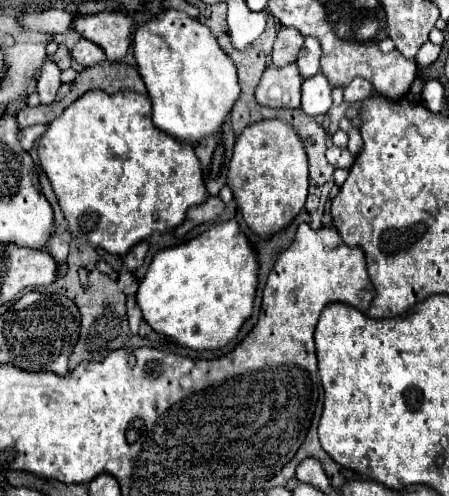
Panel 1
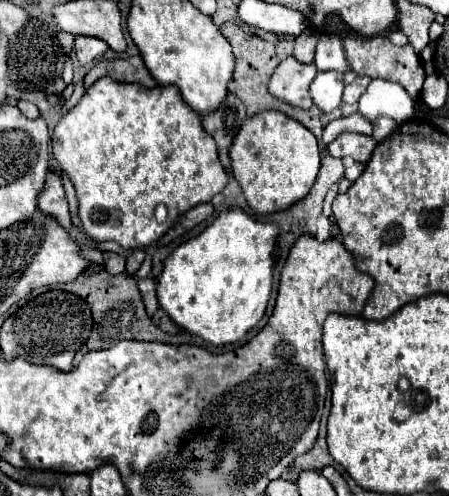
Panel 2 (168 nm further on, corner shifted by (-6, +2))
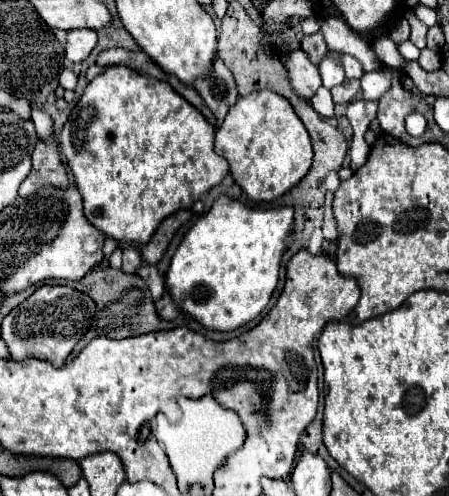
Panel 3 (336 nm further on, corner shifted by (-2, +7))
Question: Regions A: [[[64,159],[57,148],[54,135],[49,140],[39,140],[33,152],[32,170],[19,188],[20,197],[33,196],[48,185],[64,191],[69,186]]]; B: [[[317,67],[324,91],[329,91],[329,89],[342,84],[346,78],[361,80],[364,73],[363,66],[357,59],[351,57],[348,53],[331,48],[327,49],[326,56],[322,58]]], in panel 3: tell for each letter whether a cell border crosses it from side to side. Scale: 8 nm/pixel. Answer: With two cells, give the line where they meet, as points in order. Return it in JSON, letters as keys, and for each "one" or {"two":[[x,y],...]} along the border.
{"A":"one","B":{"two":[[324,56],[338,62],[347,77]]}}

